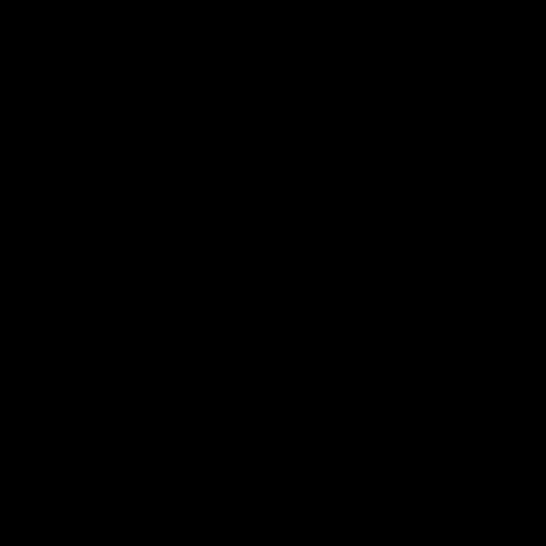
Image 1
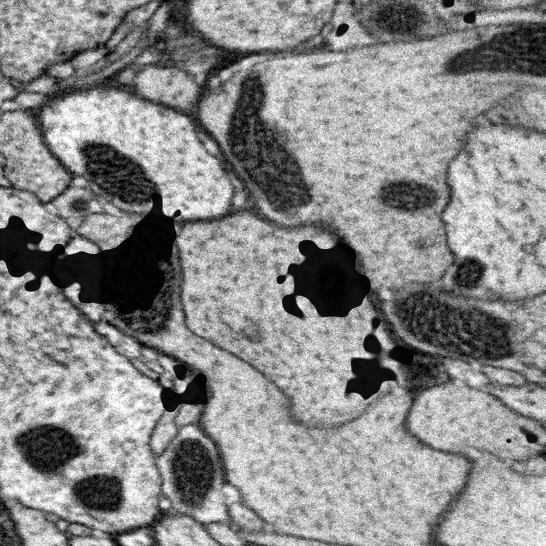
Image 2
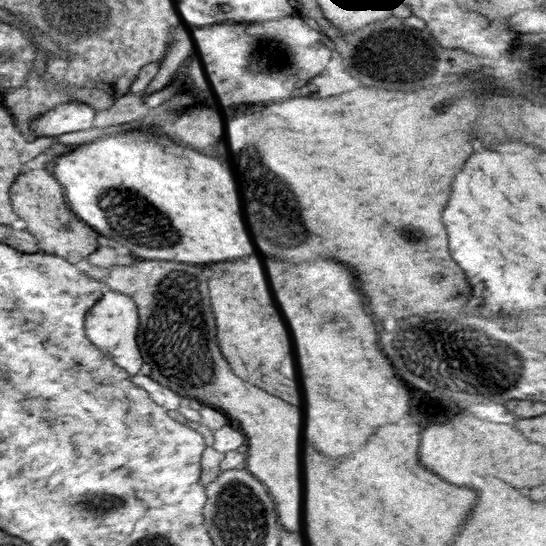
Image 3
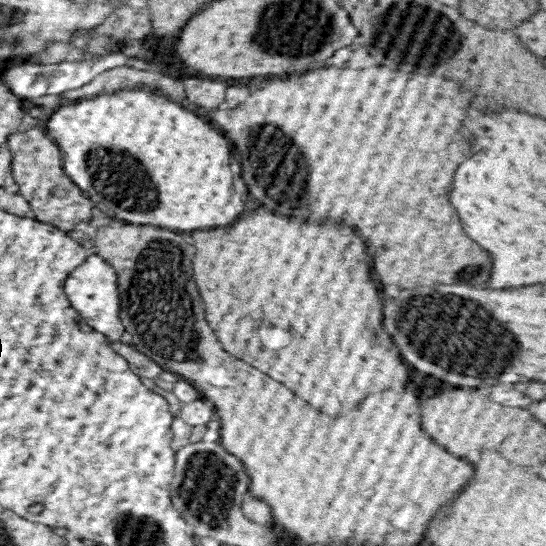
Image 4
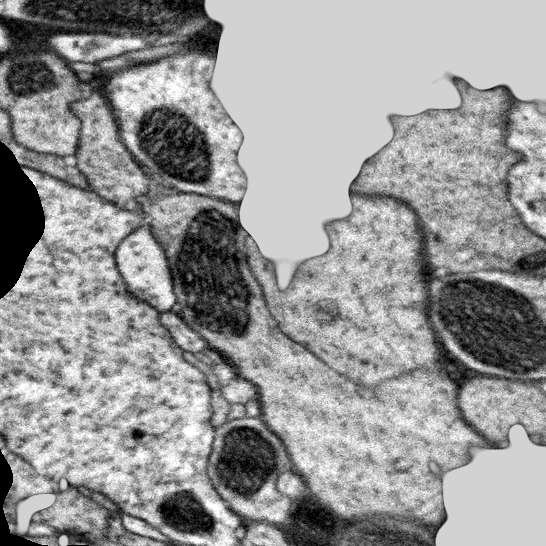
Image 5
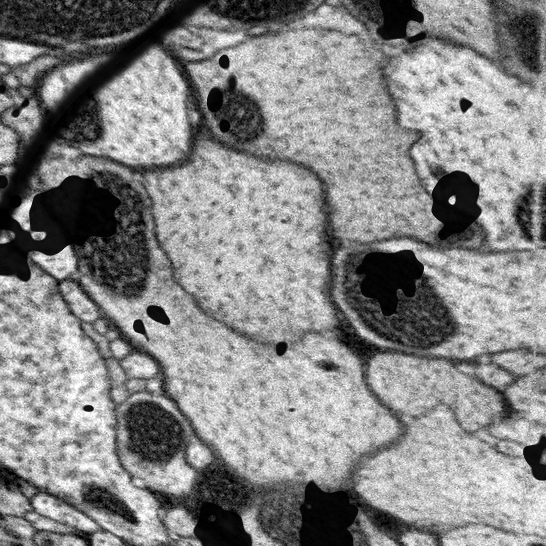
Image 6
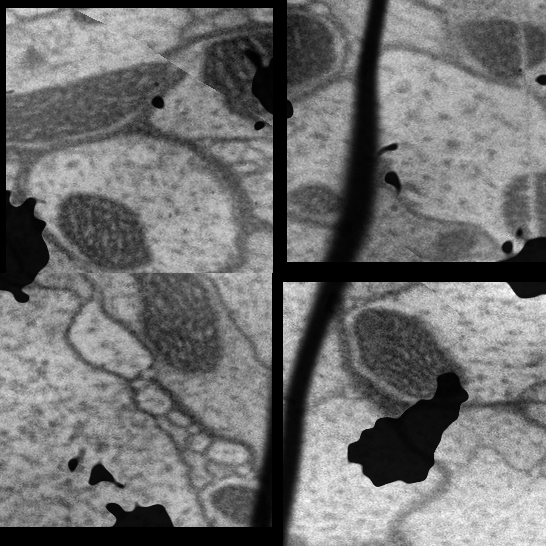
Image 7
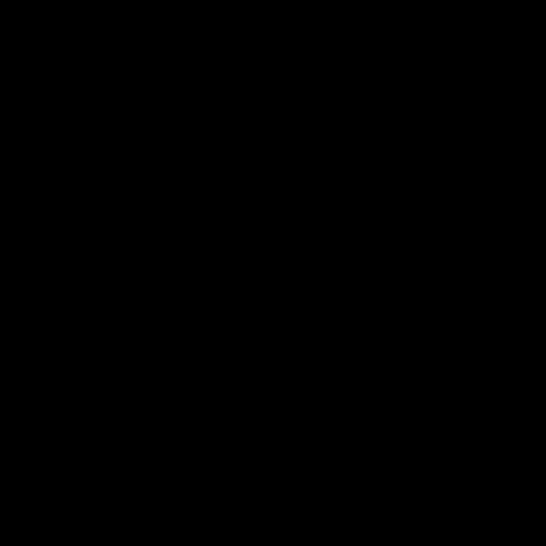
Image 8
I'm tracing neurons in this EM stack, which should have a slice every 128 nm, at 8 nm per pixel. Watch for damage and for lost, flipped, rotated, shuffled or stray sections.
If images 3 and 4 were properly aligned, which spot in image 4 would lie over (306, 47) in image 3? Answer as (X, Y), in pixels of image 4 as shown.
(329, 20)

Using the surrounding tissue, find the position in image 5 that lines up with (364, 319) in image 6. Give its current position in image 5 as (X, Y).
(453, 340)

